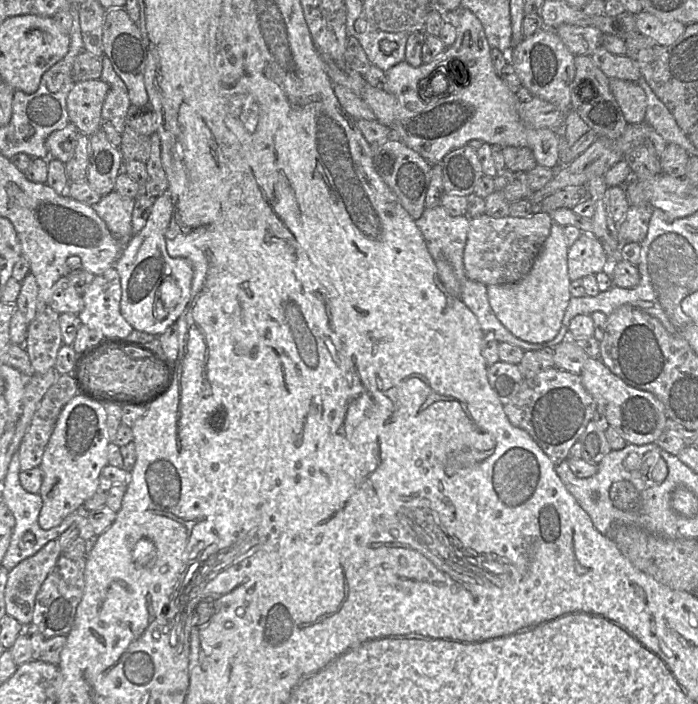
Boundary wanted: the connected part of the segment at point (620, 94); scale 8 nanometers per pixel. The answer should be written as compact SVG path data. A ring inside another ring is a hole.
M618 78L609 79L609 87L629 124L645 122L647 96L636 82Z

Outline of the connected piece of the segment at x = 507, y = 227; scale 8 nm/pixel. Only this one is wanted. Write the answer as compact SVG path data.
M540 210L524 218L506 216L493 218L482 214L470 221L464 248L464 270L470 280L484 285L515 283L525 277L550 234L550 216Z

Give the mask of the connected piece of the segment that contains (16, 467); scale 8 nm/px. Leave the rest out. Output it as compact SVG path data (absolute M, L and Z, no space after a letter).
M15 452L12 456L11 462L8 467L6 477L3 481L3 491L1 499L5 502L8 508L13 512L16 523L12 528L12 535L9 547L3 557L2 566L7 570L13 569L22 560L34 555L38 552L47 542L56 540L63 532L65 532L72 524L76 524L79 529L79 536L87 541L92 537L90 529L91 525L88 522L86 513L82 510L76 510L68 515L58 526L51 529L42 529L38 523L38 516L42 508L42 497L39 493L27 492L21 485L19 474L21 472L19 454Z

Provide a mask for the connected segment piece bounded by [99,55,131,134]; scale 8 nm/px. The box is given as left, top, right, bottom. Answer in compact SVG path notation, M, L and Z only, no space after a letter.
M101 56L102 73L100 80L108 84L109 90L102 107L103 121L110 121L120 134L127 126L126 115L131 105L128 90L123 80L114 71L110 60Z

